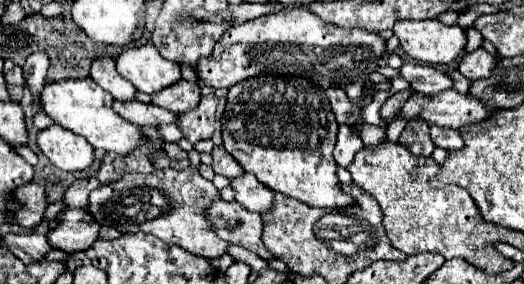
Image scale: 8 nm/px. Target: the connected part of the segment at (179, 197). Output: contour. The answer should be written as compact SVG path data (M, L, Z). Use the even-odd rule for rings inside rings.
M196 167L184 171L164 169L148 175L126 173L120 181L94 189L90 193L88 211L102 221L112 225L122 233L150 233L166 243L174 243L200 257L220 257L228 243L214 233L214 225L204 217L210 203L220 199L220 191L212 181L204 179Z

